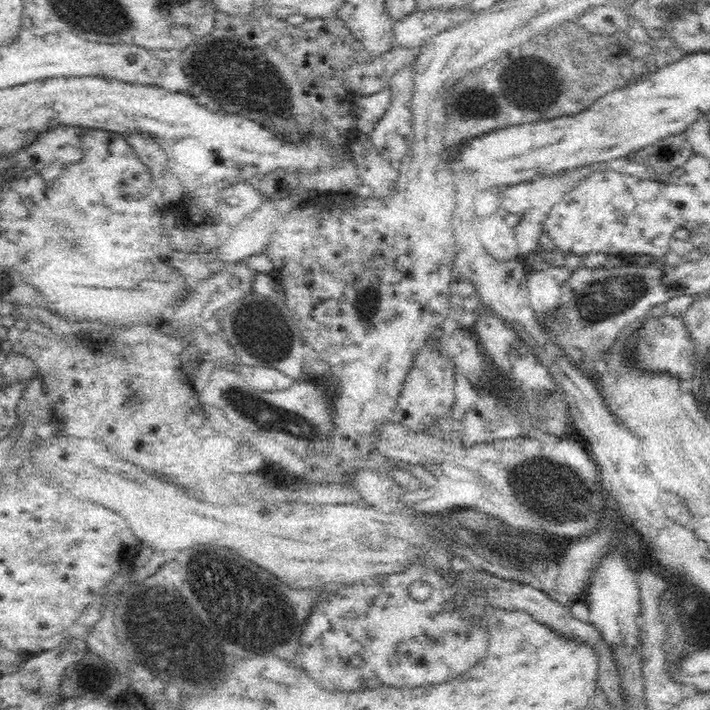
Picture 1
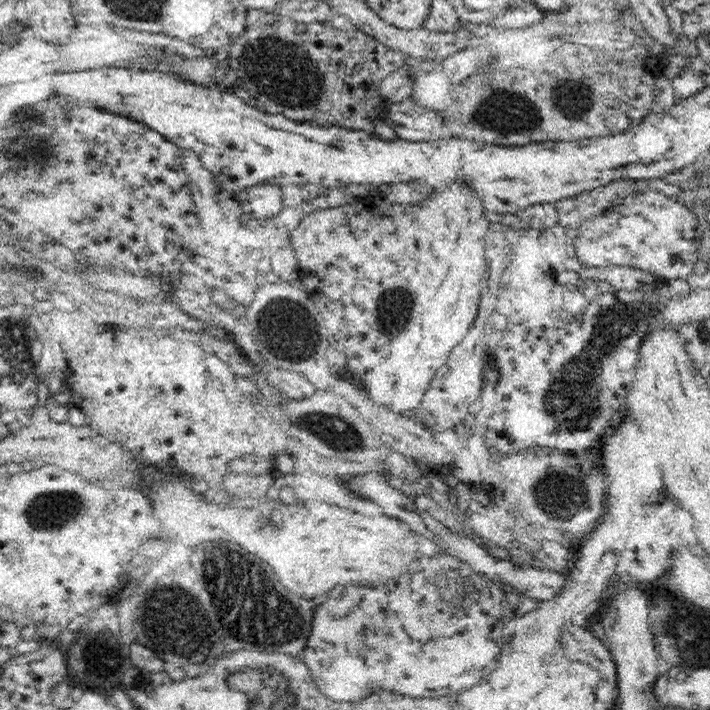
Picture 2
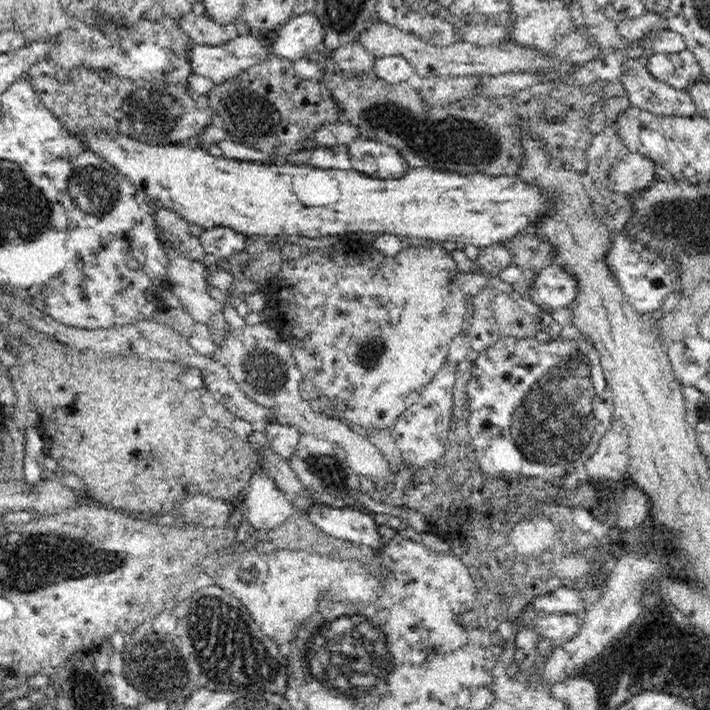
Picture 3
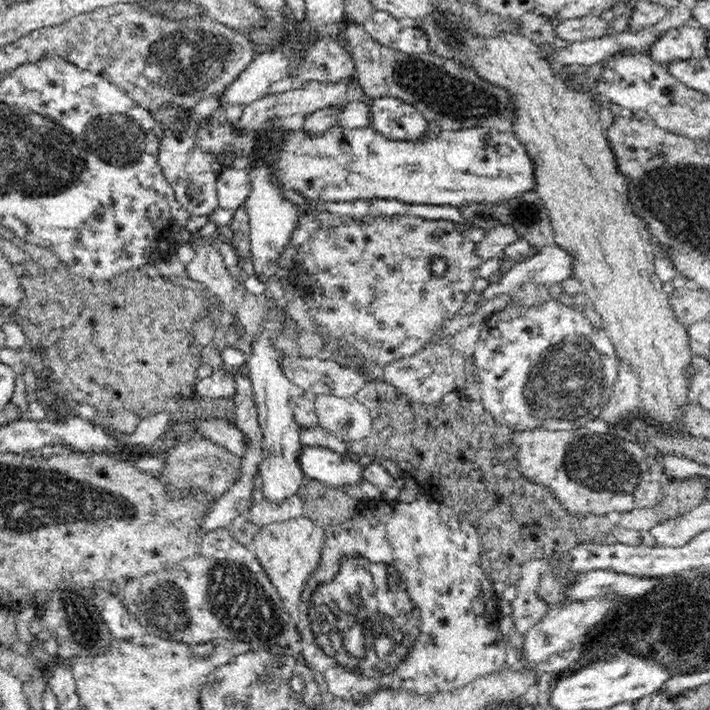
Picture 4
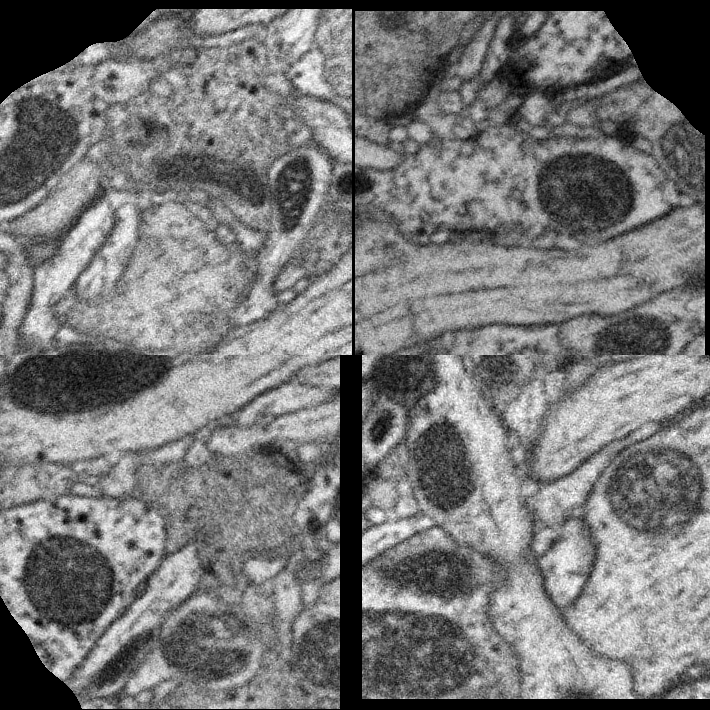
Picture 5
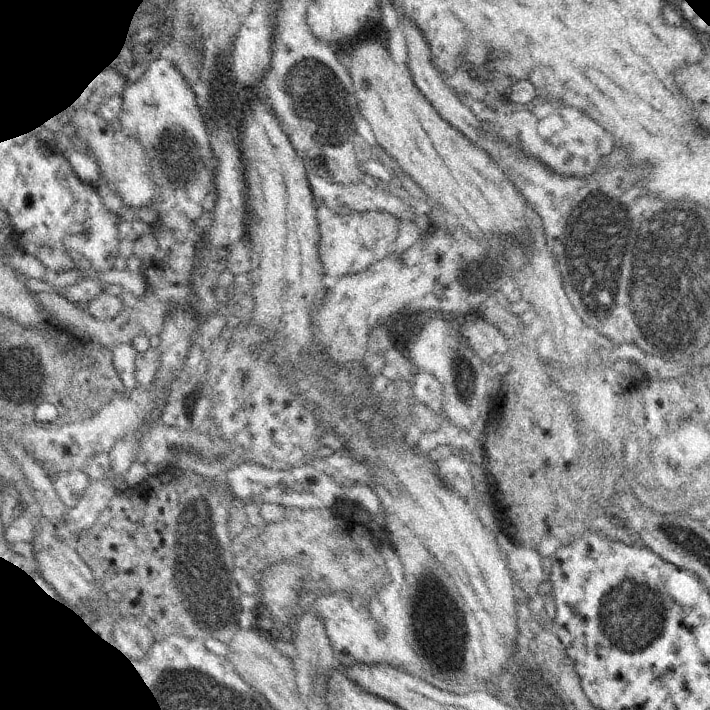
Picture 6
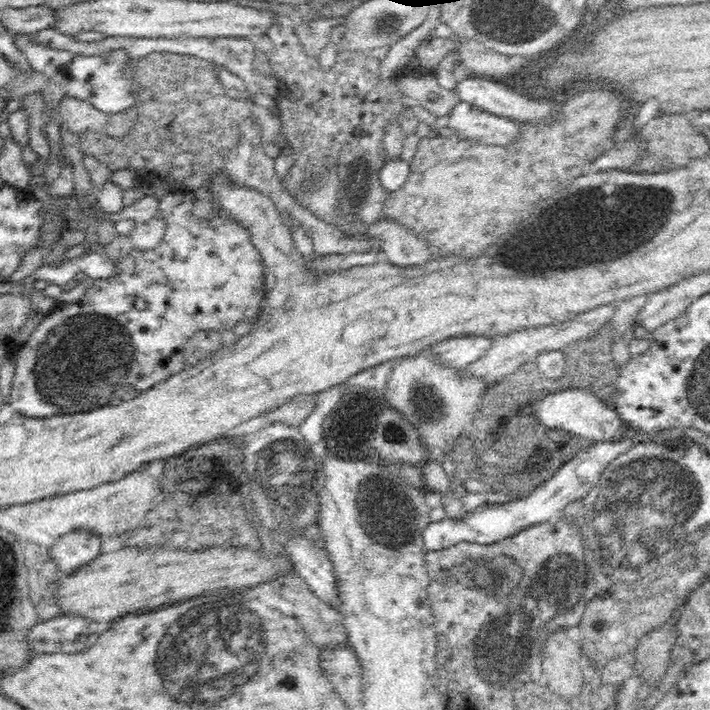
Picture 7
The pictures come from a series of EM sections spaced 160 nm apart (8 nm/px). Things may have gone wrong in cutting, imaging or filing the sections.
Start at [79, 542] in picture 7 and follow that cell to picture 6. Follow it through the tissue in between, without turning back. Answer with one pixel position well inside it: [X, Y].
[339, 14]

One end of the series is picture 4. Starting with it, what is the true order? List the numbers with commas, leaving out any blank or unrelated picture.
4, 3, 2, 1, 6, 5, 7

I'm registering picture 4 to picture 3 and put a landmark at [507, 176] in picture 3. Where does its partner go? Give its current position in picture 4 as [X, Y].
[537, 146]

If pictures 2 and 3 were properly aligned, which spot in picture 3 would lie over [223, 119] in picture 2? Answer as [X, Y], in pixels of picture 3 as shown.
[194, 166]

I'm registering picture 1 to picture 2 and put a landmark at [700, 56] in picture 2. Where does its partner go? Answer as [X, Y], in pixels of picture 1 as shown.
[656, 33]

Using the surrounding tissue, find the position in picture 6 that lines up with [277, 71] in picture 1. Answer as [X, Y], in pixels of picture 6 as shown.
[171, 571]

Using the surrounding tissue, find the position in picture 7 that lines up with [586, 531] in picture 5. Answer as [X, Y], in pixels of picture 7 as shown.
[296, 637]

